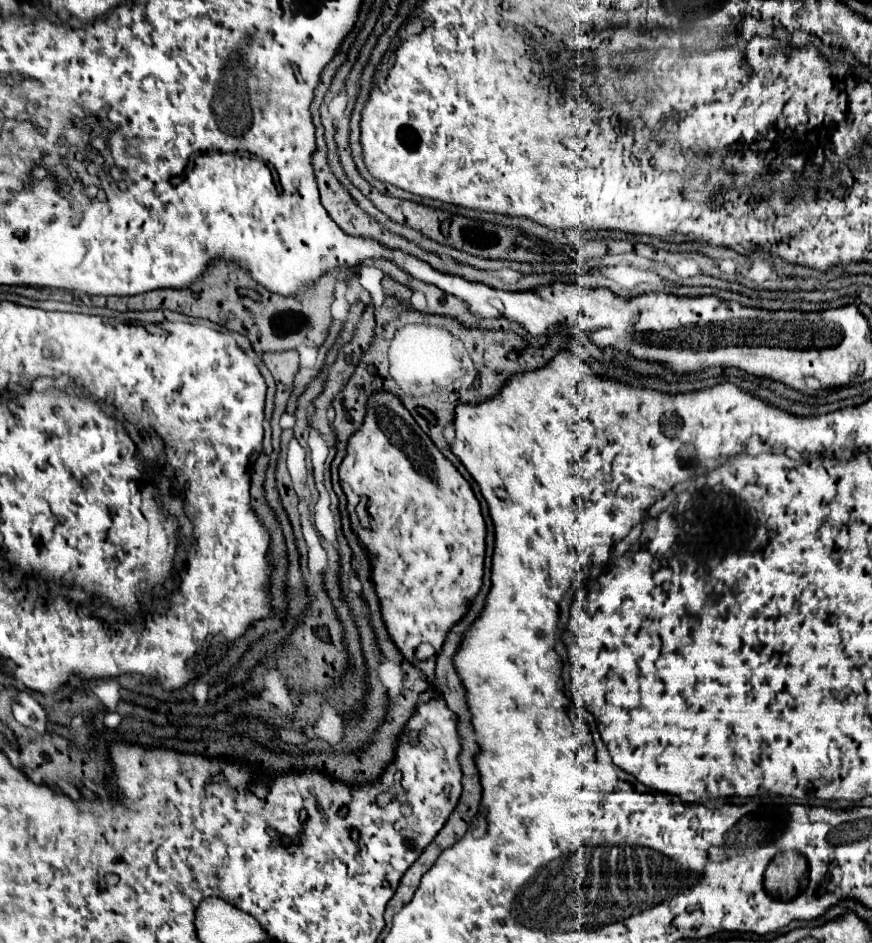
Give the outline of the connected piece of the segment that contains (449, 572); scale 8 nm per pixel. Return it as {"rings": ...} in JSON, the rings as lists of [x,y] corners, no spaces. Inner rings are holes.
{"rings":[[[380,392],[370,398],[364,426],[350,438],[348,454],[340,464],[340,484],[350,504],[360,502],[362,496],[368,498],[372,528],[368,534],[358,536],[372,560],[372,578],[380,598],[386,628],[406,660],[418,666],[432,682],[436,660],[418,660],[414,652],[424,642],[430,642],[436,650],[442,650],[448,632],[460,622],[470,606],[470,600],[474,600],[482,588],[486,524],[482,518],[480,502],[476,500],[464,476],[436,448],[436,444],[432,444],[422,428],[418,428],[412,414],[390,392]]]}

